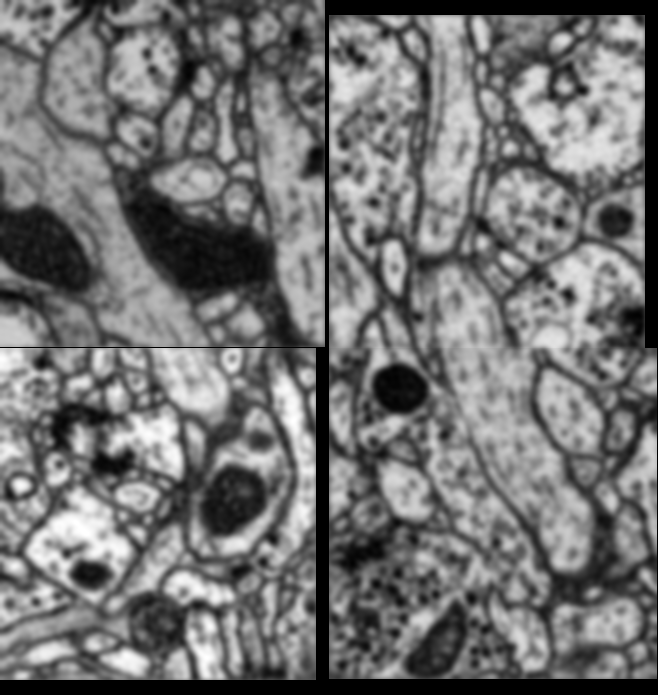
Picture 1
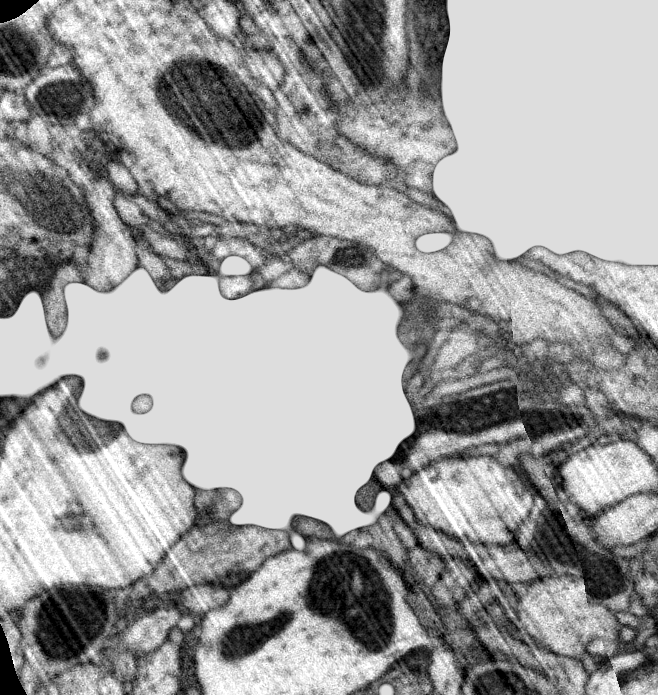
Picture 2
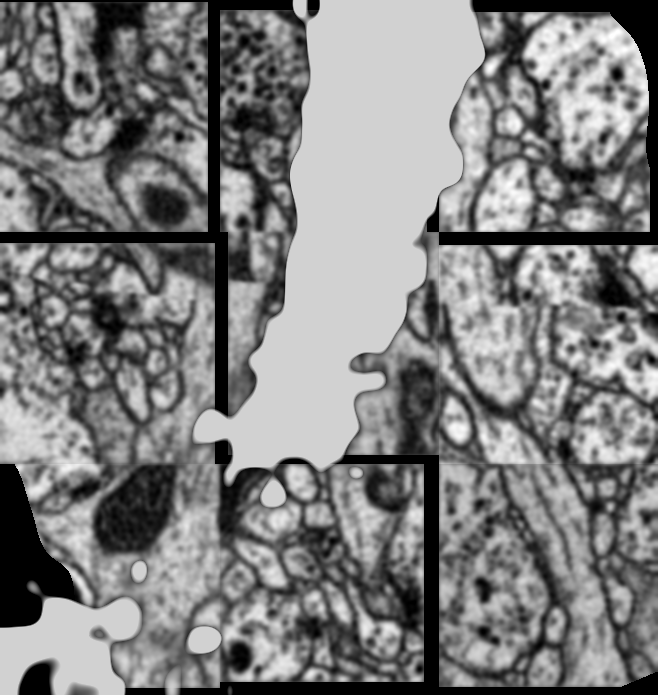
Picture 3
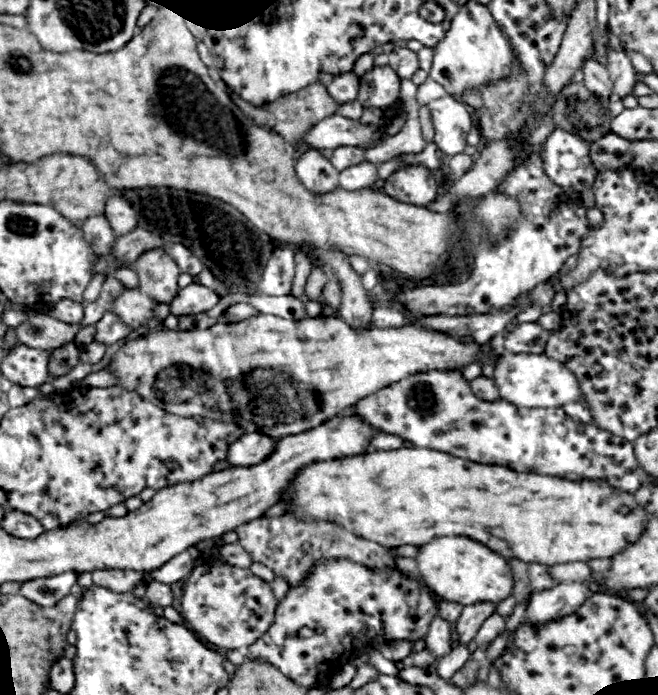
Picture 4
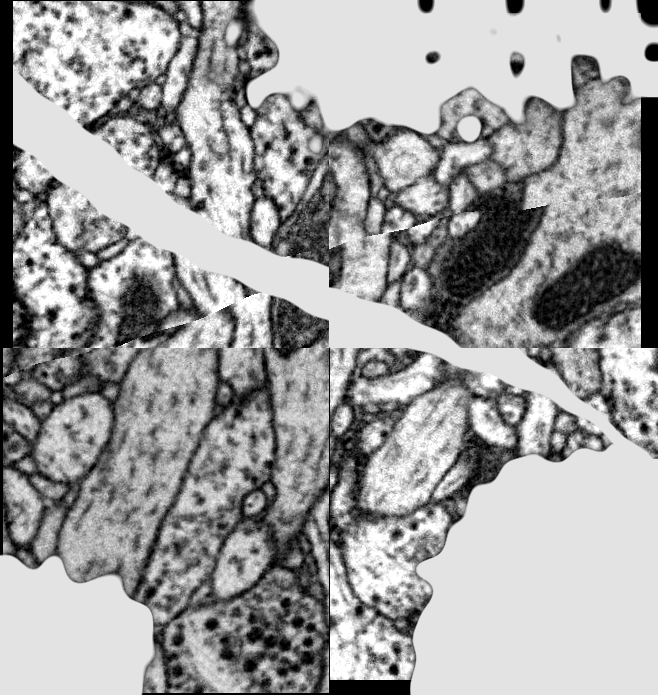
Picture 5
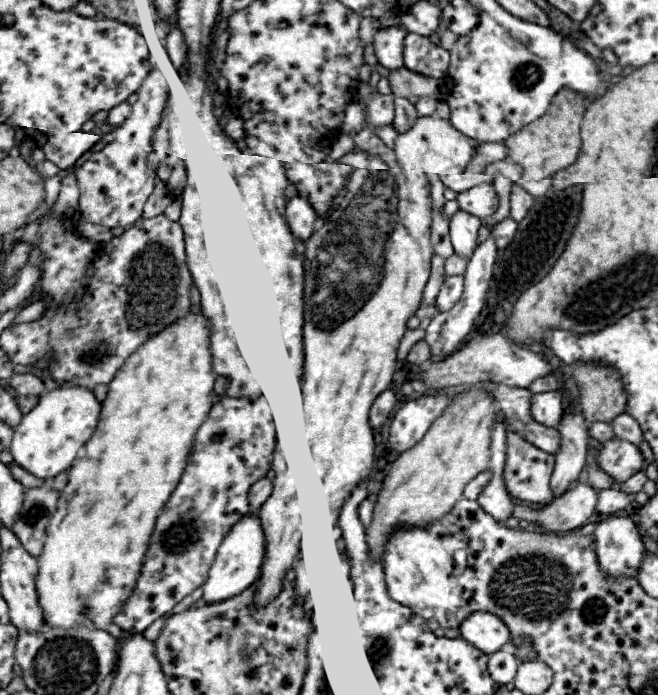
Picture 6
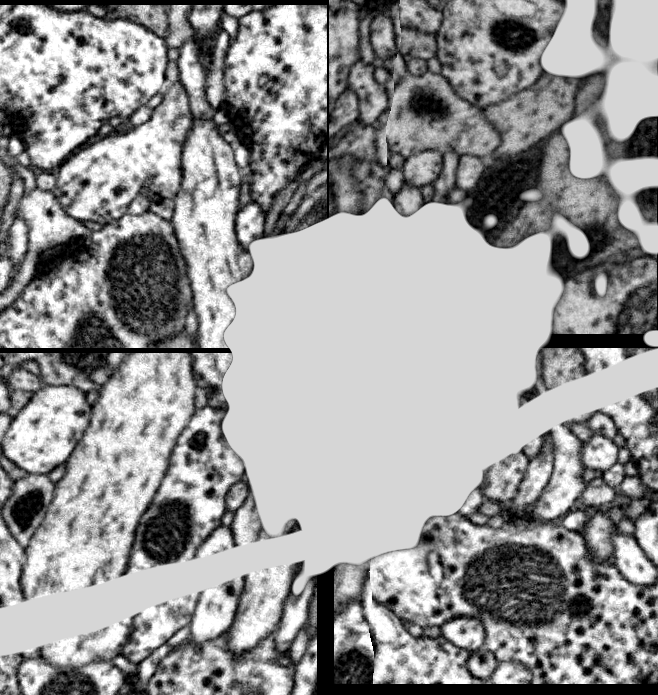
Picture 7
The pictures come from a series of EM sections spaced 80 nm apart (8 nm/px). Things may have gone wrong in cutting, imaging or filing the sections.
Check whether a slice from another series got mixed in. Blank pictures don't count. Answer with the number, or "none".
2

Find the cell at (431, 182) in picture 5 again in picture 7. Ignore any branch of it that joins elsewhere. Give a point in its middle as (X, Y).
(424, 168)

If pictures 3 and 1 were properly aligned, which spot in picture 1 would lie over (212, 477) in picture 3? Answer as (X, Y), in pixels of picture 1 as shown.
(130, 258)

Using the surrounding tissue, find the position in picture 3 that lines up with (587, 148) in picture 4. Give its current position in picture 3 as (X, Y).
(74, 109)

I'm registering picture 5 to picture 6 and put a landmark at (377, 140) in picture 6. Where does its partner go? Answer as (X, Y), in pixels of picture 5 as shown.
(352, 142)

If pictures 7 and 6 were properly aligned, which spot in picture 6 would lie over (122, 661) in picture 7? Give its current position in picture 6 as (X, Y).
(124, 629)

